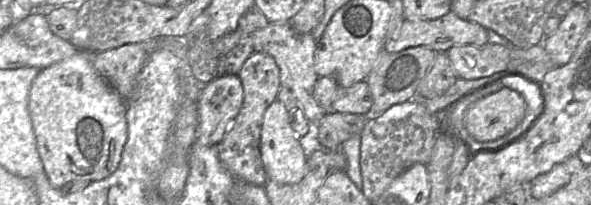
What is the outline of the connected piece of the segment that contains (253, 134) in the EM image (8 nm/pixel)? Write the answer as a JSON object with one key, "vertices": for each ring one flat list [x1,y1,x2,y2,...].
{"vertices":[[258,52,251,55,244,62,238,76,244,89,243,103,238,115,226,131,223,140,216,145,217,152,223,166,234,177,264,187,268,177,261,158,261,131,267,108,278,99,281,87,280,70,271,55]]}

